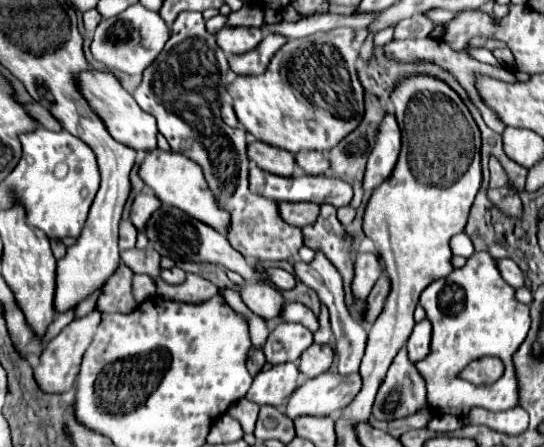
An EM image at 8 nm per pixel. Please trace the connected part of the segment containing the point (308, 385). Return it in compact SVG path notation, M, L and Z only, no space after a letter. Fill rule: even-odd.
M324 372L312 380L304 380L288 400L284 414L296 416L334 416L338 410L348 406L360 392L360 374L332 374Z

